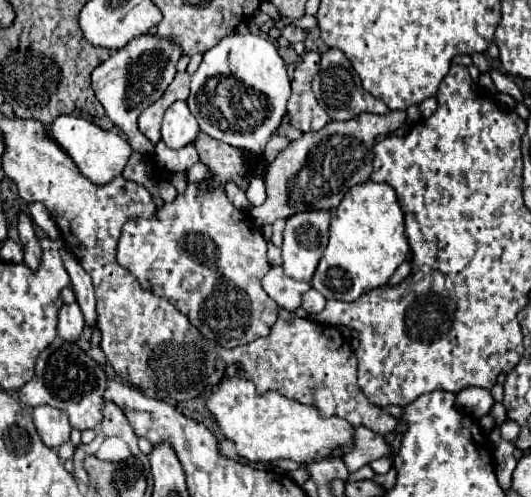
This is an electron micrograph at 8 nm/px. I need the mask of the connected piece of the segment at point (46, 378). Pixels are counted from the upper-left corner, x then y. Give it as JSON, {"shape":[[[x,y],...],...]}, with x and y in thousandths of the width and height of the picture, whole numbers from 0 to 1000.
{"shape":[[[107,686],[70,718],[66,759],[36,783],[36,807],[47,819],[96,815],[104,823],[115,823],[126,831],[137,863],[160,867],[160,863],[179,863],[190,851],[198,775],[202,775],[202,746],[186,730],[179,730],[141,690]]]}

